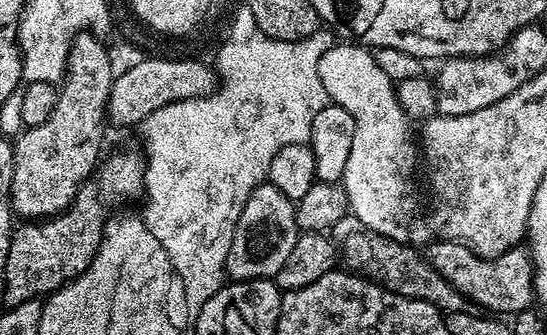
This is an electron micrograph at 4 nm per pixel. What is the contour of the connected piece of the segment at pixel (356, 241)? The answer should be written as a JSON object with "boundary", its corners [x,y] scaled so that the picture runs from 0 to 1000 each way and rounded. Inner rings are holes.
{"boundary":[[[671,672],[656,678],[653,696],[642,696],[631,725],[620,701],[605,701],[629,794],[640,812],[651,815],[662,833],[680,833],[707,869],[720,869],[746,893],[764,893],[775,904],[786,904],[808,934],[852,925],[854,896],[823,851],[817,827],[810,827],[793,803],[784,776],[768,746],[761,749],[748,725],[731,725],[715,707],[700,707],[686,696],[686,684],[671,684]]]}

